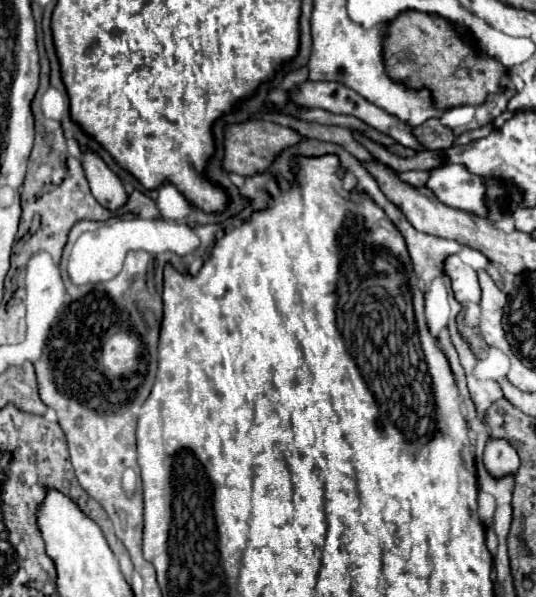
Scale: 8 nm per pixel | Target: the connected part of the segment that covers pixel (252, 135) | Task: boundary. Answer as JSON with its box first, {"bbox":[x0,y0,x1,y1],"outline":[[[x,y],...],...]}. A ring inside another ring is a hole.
{"bbox":[223,119,301,175],"outline":[[[249,119],[245,123],[229,123],[225,125],[225,133],[223,133],[223,147],[225,147],[225,153],[223,153],[223,169],[229,171],[229,173],[237,173],[237,175],[255,175],[263,169],[267,169],[273,161],[273,157],[293,145],[293,143],[299,143],[301,141],[301,135],[297,135],[295,131],[287,129],[287,127],[281,127],[277,123],[271,123],[271,121],[261,121],[261,119]]]}

